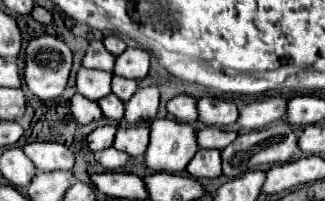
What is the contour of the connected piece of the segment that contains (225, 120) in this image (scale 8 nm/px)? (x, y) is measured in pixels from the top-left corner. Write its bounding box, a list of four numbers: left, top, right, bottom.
[196,97,238,127]

